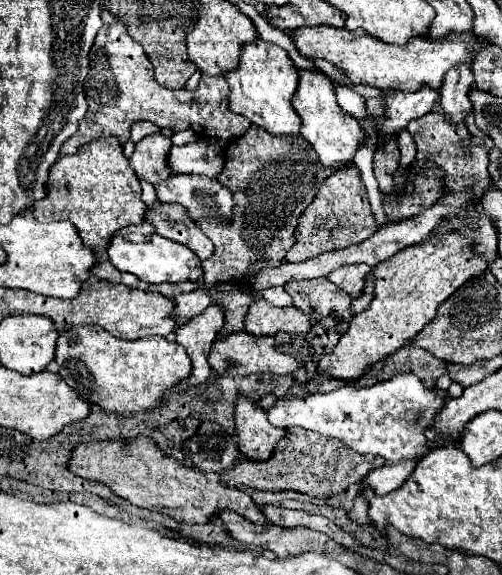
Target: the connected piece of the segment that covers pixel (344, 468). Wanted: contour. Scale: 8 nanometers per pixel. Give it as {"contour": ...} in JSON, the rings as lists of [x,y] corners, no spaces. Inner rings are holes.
{"contour":[[[289,428],[285,438],[275,448],[275,454],[267,462],[251,462],[245,458],[239,466],[229,472],[223,472],[219,480],[227,486],[247,486],[253,490],[299,490],[309,496],[325,498],[331,494],[341,494],[347,486],[363,482],[363,478],[383,466],[383,458],[371,454],[355,454],[351,448],[343,446],[335,438],[325,438],[311,430]]]}

